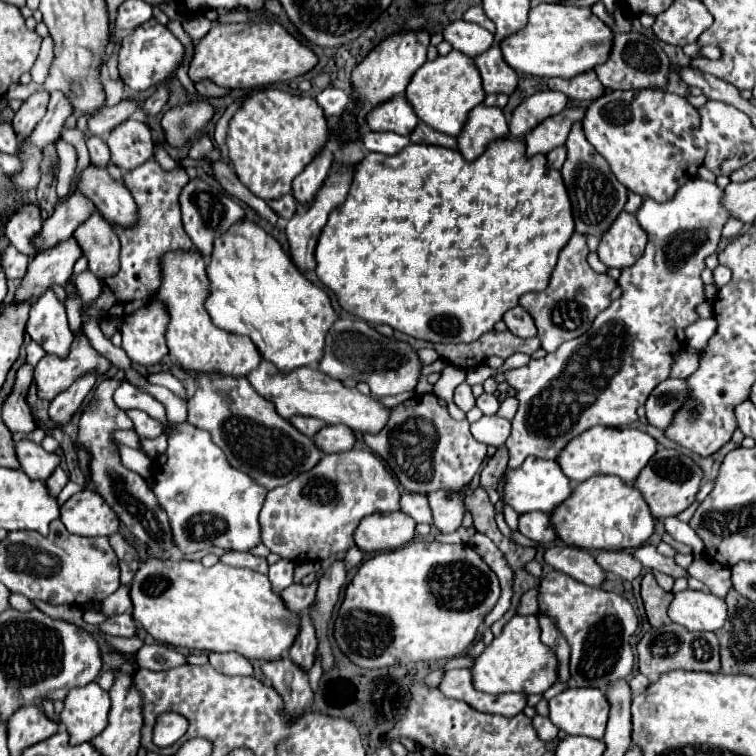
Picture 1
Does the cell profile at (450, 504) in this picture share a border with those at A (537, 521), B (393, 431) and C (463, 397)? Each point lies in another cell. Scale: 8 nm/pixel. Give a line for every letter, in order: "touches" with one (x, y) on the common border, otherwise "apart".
A: apart
B: touches (442, 489)
C: apart

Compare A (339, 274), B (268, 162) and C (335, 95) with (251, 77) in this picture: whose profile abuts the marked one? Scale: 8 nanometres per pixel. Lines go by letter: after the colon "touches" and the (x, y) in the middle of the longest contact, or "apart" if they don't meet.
A: apart
B: touches (265, 86)
C: apart

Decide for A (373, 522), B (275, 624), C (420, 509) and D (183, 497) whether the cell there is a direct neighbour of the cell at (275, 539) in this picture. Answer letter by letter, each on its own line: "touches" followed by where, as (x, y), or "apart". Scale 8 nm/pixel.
A: touches (368, 515)
B: apart
C: touches (399, 500)
D: touches (258, 517)

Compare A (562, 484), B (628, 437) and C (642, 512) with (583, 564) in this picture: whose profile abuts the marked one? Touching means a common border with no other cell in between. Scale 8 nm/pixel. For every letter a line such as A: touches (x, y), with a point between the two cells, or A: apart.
A: apart
B: apart
C: touches (576, 547)

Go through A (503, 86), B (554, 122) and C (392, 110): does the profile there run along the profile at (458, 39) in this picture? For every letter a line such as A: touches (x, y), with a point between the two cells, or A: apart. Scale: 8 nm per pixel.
A: touches (483, 52)
B: apart
C: apart

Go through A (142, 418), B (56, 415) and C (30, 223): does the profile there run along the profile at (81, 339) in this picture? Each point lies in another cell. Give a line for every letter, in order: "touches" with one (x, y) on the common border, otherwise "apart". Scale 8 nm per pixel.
A: apart
B: touches (72, 383)
C: apart

